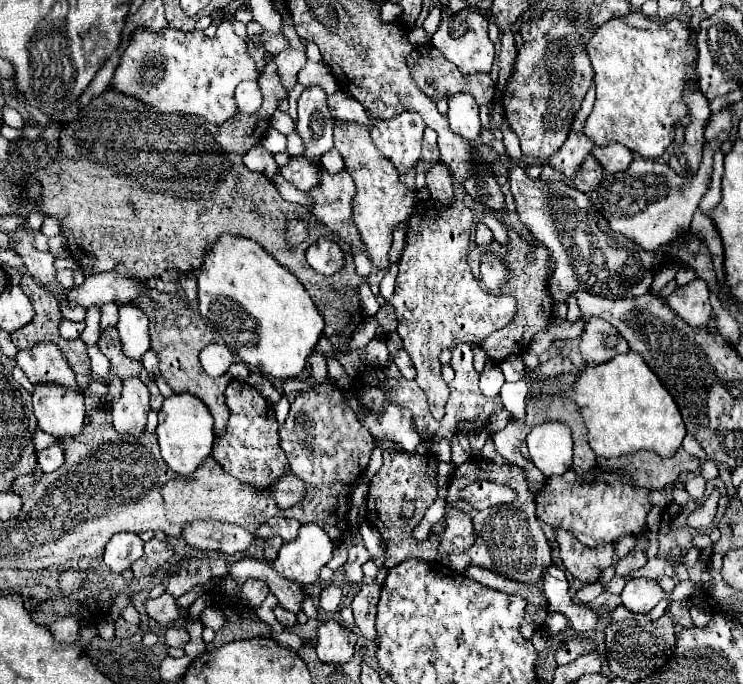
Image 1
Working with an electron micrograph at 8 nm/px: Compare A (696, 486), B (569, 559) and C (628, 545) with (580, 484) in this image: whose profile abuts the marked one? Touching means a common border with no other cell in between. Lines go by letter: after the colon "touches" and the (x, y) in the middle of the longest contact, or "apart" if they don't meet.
A: apart
B: touches (579, 540)
C: touches (623, 535)

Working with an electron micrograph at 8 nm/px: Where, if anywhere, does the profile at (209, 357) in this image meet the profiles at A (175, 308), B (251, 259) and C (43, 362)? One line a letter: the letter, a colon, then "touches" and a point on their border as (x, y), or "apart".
A: touches (202, 365)
B: touches (230, 350)
C: apart

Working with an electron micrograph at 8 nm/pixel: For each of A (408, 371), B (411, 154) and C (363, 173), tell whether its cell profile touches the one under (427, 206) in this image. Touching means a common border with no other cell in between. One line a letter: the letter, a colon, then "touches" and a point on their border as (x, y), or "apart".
A: touches (411, 361)
B: apart
C: touches (414, 208)

